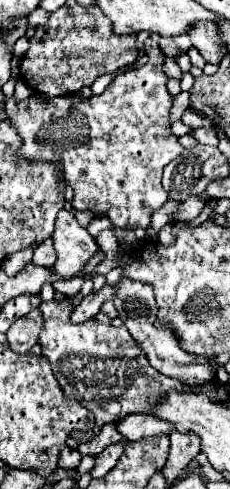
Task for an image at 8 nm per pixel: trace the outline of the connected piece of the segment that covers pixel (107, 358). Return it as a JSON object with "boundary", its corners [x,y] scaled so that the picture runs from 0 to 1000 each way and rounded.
{"boundary":[[[239,613],[170,622],[170,638],[187,642],[170,703],[274,802],[404,843],[422,879],[465,863],[517,859],[517,851],[552,851],[552,843],[657,843],[735,793],[813,793],[770,777],[691,769],[543,667],[448,667],[404,650],[361,663],[309,663],[309,634],[283,618],[257,622]]]}

